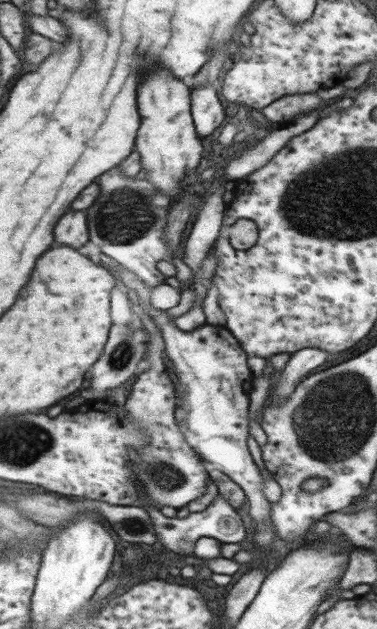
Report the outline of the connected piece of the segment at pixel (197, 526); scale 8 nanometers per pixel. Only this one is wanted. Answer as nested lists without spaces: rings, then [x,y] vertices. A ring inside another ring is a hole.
[[[220,494],[209,504],[208,508],[200,512],[192,512],[184,520],[176,516],[167,516],[166,514],[162,516],[164,512],[161,508],[152,504],[146,506],[146,510],[152,516],[158,541],[162,542],[168,550],[176,552],[176,554],[190,554],[196,540],[202,536],[210,536],[210,538],[217,539],[222,544],[242,543],[246,538],[246,528],[242,524],[240,515],[238,515],[230,502]]]

